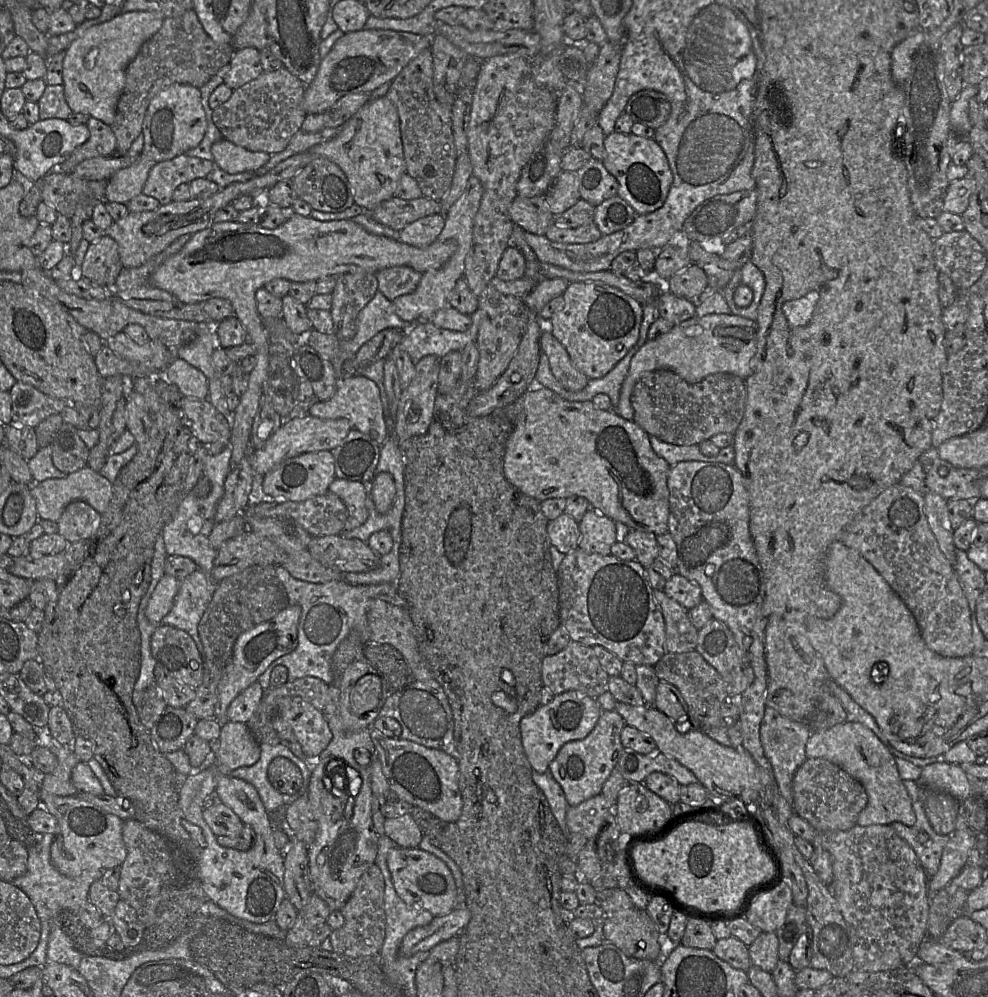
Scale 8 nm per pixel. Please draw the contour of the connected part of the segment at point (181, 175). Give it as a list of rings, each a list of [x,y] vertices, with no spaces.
[[[179,155],[156,164],[149,172],[142,194],[157,199],[162,206],[171,203],[175,189],[183,183],[205,178],[215,168],[213,161]]]

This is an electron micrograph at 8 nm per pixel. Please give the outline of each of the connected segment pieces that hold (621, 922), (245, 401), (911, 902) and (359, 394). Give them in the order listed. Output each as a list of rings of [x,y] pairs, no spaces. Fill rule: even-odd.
[[[619,910],[605,917],[603,936],[628,957],[661,961],[659,932],[646,910]]]
[[[285,209],[285,210],[286,212],[289,212],[289,216],[287,220],[282,225],[280,225],[279,227],[275,229],[268,229],[268,228],[264,228],[264,227],[261,227],[259,225],[254,225],[254,224],[241,224],[236,221],[213,223],[210,227],[193,234],[191,236],[191,239],[183,246],[183,248],[178,253],[170,256],[162,264],[160,264],[159,267],[154,271],[154,273],[151,276],[151,282],[154,286],[171,293],[176,298],[177,302],[180,302],[182,304],[200,304],[212,298],[223,298],[230,301],[234,309],[234,315],[241,321],[241,323],[243,324],[243,326],[245,327],[248,333],[249,341],[256,348],[256,353],[254,355],[256,358],[256,365],[254,369],[252,370],[252,372],[249,374],[248,387],[246,391],[240,396],[239,405],[231,414],[231,419],[232,419],[231,420],[231,437],[230,437],[230,443],[229,443],[232,449],[231,470],[236,468],[239,465],[241,460],[247,454],[248,448],[251,445],[252,423],[258,412],[259,406],[261,404],[261,399],[263,399],[264,386],[265,386],[267,376],[268,376],[268,365],[269,365],[269,359],[270,359],[269,336],[263,325],[262,317],[260,316],[258,312],[258,307],[257,307],[257,302],[256,302],[256,292],[258,289],[264,287],[265,284],[275,279],[286,279],[290,281],[291,283],[292,282],[319,281],[329,276],[339,276],[339,275],[342,275],[345,273],[351,273],[351,272],[377,273],[381,269],[394,267],[394,266],[408,266],[424,274],[425,272],[429,270],[436,270],[444,266],[457,249],[457,244],[453,240],[446,240],[446,241],[436,240],[427,247],[418,248],[418,247],[405,244],[401,241],[398,241],[398,240],[386,237],[386,236],[372,234],[368,232],[367,230],[365,230],[362,226],[354,222],[352,219],[319,221],[312,218],[311,216],[305,217],[305,216],[299,215],[293,212],[292,209]]]
[[[793,813],[787,828],[795,836],[805,839],[814,847],[822,847],[831,855],[833,882],[828,887],[850,930],[854,971],[880,972],[911,967],[917,960],[921,942],[926,939],[930,909],[929,877],[913,848],[891,825],[855,825],[845,831],[820,832]]]
[[[347,374],[338,380],[338,389],[328,401],[318,401],[309,409],[309,415],[321,419],[347,419],[354,429],[369,435],[378,444],[388,438],[388,428],[378,385],[360,374]]]

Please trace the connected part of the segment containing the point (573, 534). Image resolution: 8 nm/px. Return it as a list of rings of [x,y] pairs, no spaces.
[[[565,513],[548,522],[547,534],[551,545],[562,554],[569,554],[578,549],[579,525]]]

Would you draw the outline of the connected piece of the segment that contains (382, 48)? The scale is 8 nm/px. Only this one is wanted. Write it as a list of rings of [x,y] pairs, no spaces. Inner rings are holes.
[[[361,29],[344,33],[321,59],[313,81],[305,87],[303,109],[308,114],[323,113],[339,98],[351,93],[371,93],[386,82],[391,82],[422,50],[431,45],[431,36],[389,29]]]

